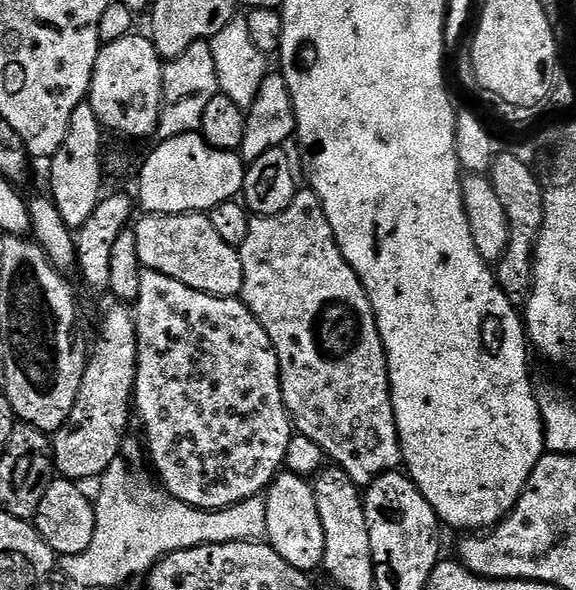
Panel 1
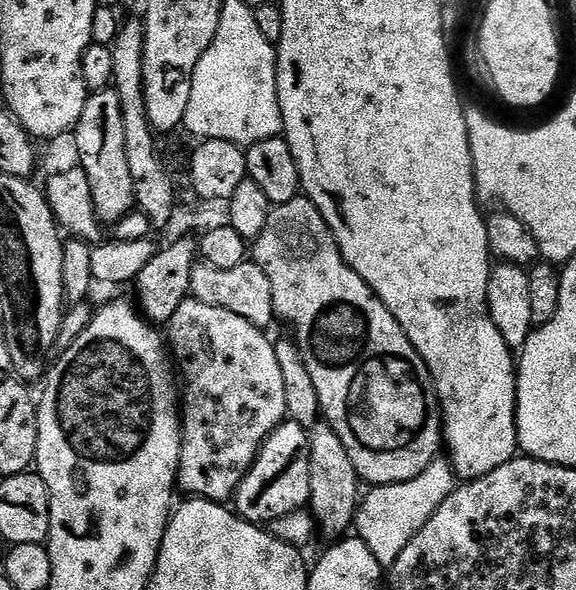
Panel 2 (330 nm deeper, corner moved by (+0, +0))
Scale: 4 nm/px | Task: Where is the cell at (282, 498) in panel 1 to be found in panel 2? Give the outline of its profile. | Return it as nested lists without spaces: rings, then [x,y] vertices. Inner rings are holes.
[[[285,419],[266,438],[256,461],[242,478],[234,497],[234,511],[241,520],[267,526],[282,514],[299,512],[310,498],[309,429],[303,424]],[[236,504],[236,505],[235,505]]]

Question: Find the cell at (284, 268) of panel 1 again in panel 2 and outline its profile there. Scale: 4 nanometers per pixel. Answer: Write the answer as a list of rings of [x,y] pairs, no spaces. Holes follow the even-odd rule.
[[[295,196],[290,202],[277,204],[266,218],[266,226],[262,226],[262,234],[258,234],[250,248],[251,259],[260,267],[262,274],[270,278],[270,294],[272,295],[272,310],[277,321],[285,320],[292,327],[291,335],[302,354],[302,362],[306,362],[306,370],[310,370],[310,378],[314,378],[314,390],[318,390],[318,402],[323,419],[342,438],[342,446],[346,446],[346,454],[350,454],[350,462],[354,462],[354,470],[359,474],[365,485],[401,484],[410,478],[418,478],[430,462],[437,459],[442,452],[442,417],[440,405],[436,398],[436,386],[432,383],[432,375],[428,373],[426,362],[414,350],[410,338],[402,330],[402,326],[390,314],[386,305],[372,292],[372,287],[344,261],[338,242],[330,230],[330,226],[322,218],[322,214],[310,202],[307,196]]]

